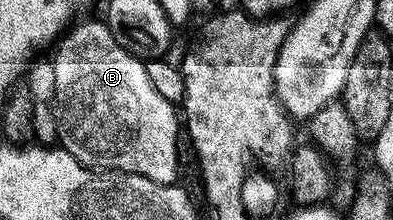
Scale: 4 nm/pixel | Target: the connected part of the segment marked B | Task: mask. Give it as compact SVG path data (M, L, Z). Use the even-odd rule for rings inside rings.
M98 19L77 24L57 41L52 52L56 70L54 117L58 144L86 167L132 173L161 184L175 183L179 179L178 132L180 136L180 116L175 105L153 88L145 63L116 42L105 22Z

